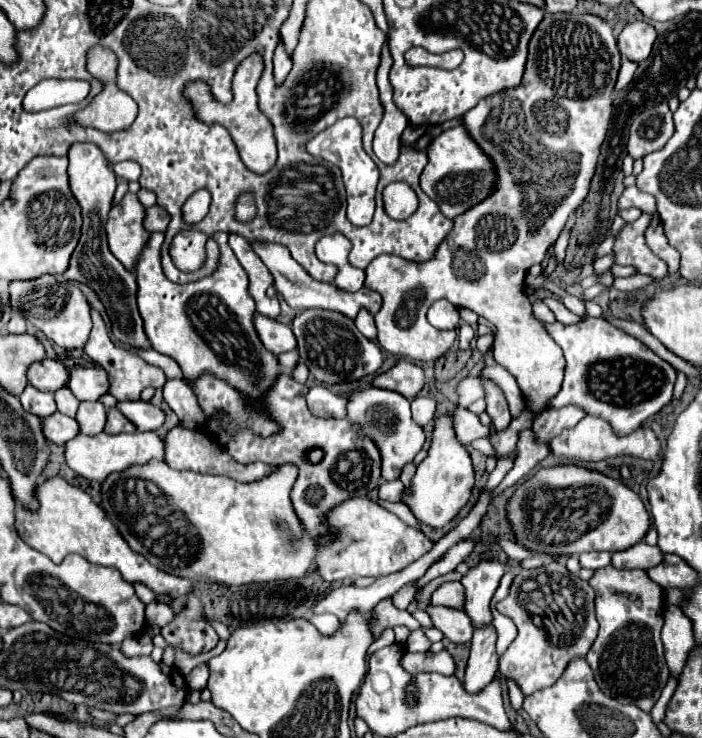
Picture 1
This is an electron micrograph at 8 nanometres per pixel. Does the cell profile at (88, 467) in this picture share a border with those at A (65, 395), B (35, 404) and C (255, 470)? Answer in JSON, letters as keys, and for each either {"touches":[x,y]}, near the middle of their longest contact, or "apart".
{"A":"apart","B":"apart","C":{"touches":[164,448]}}

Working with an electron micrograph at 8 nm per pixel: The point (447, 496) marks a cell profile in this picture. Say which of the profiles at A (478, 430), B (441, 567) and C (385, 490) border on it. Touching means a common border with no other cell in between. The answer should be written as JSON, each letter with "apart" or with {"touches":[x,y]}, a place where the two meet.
{"A":{"touches":[455,434]},"B":"apart","C":{"touches":[400,494]}}

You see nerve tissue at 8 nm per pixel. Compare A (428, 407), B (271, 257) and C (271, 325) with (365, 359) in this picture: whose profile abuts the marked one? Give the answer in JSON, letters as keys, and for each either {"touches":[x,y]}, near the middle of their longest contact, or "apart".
{"A":"apart","B":{"touches":[328,309]},"C":{"touches":[294,337]}}

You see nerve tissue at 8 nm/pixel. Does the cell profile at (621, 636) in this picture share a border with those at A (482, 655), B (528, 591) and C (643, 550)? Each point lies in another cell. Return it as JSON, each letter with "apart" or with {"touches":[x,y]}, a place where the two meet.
{"A":"apart","B":{"touches":[595,617]},"C":{"touches":[628,568]}}

